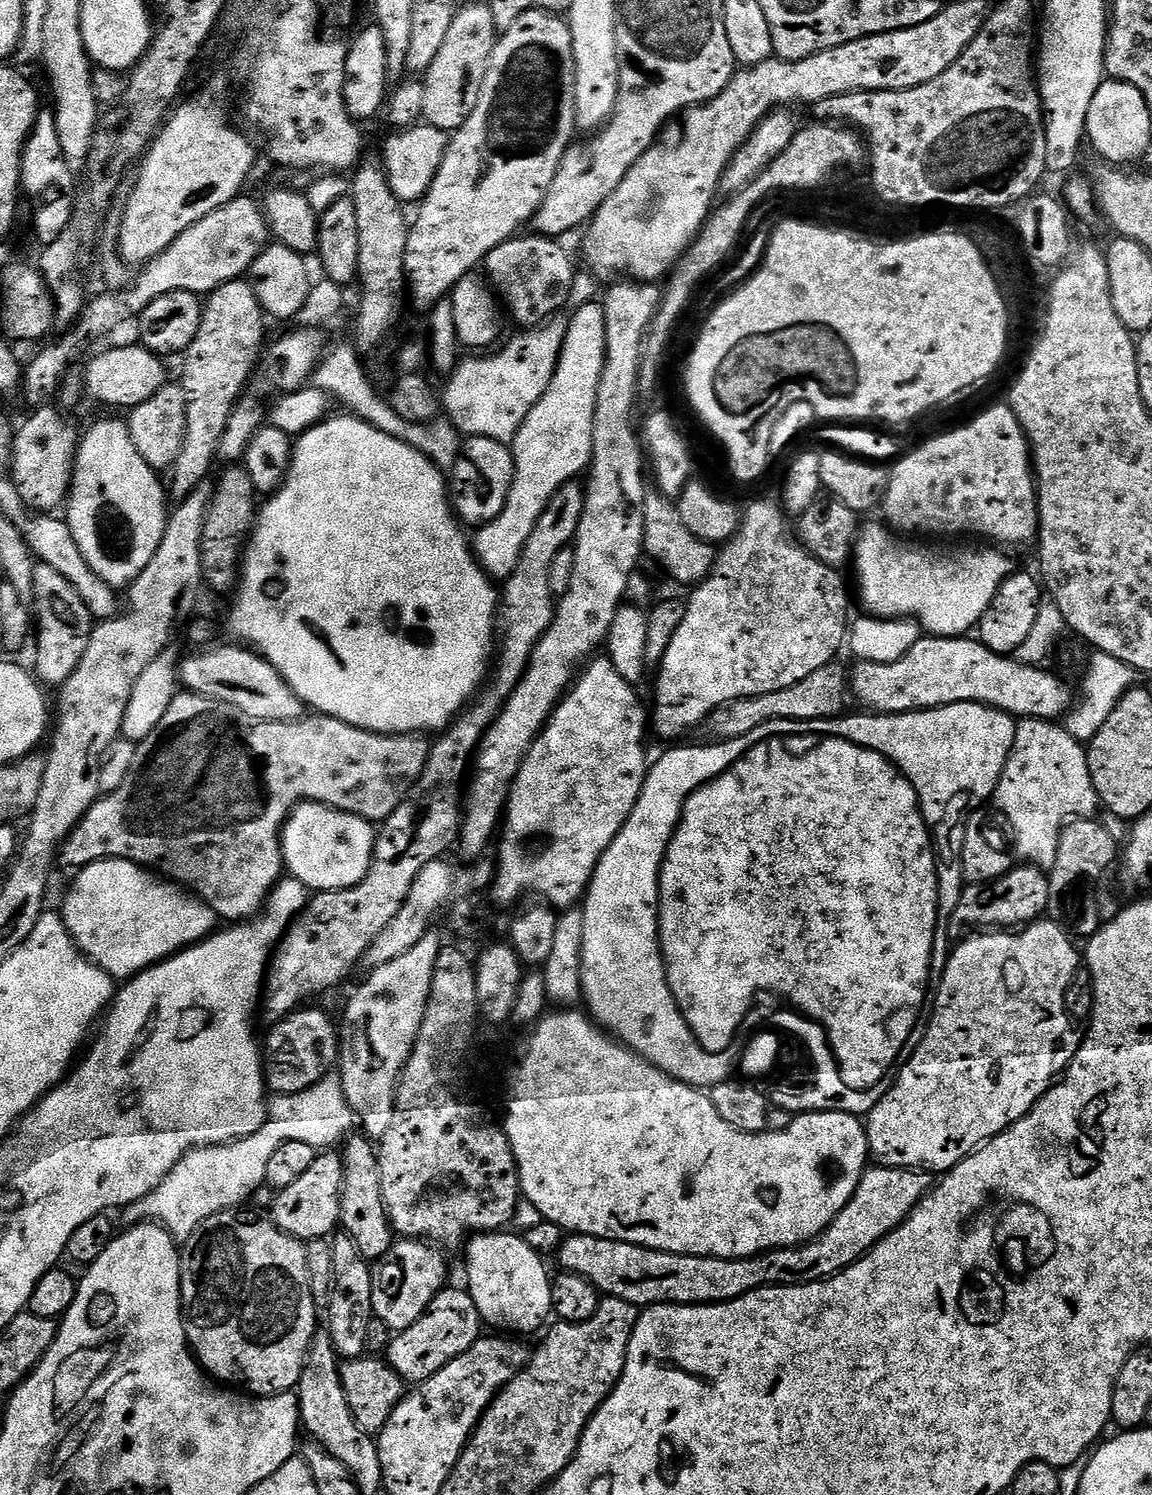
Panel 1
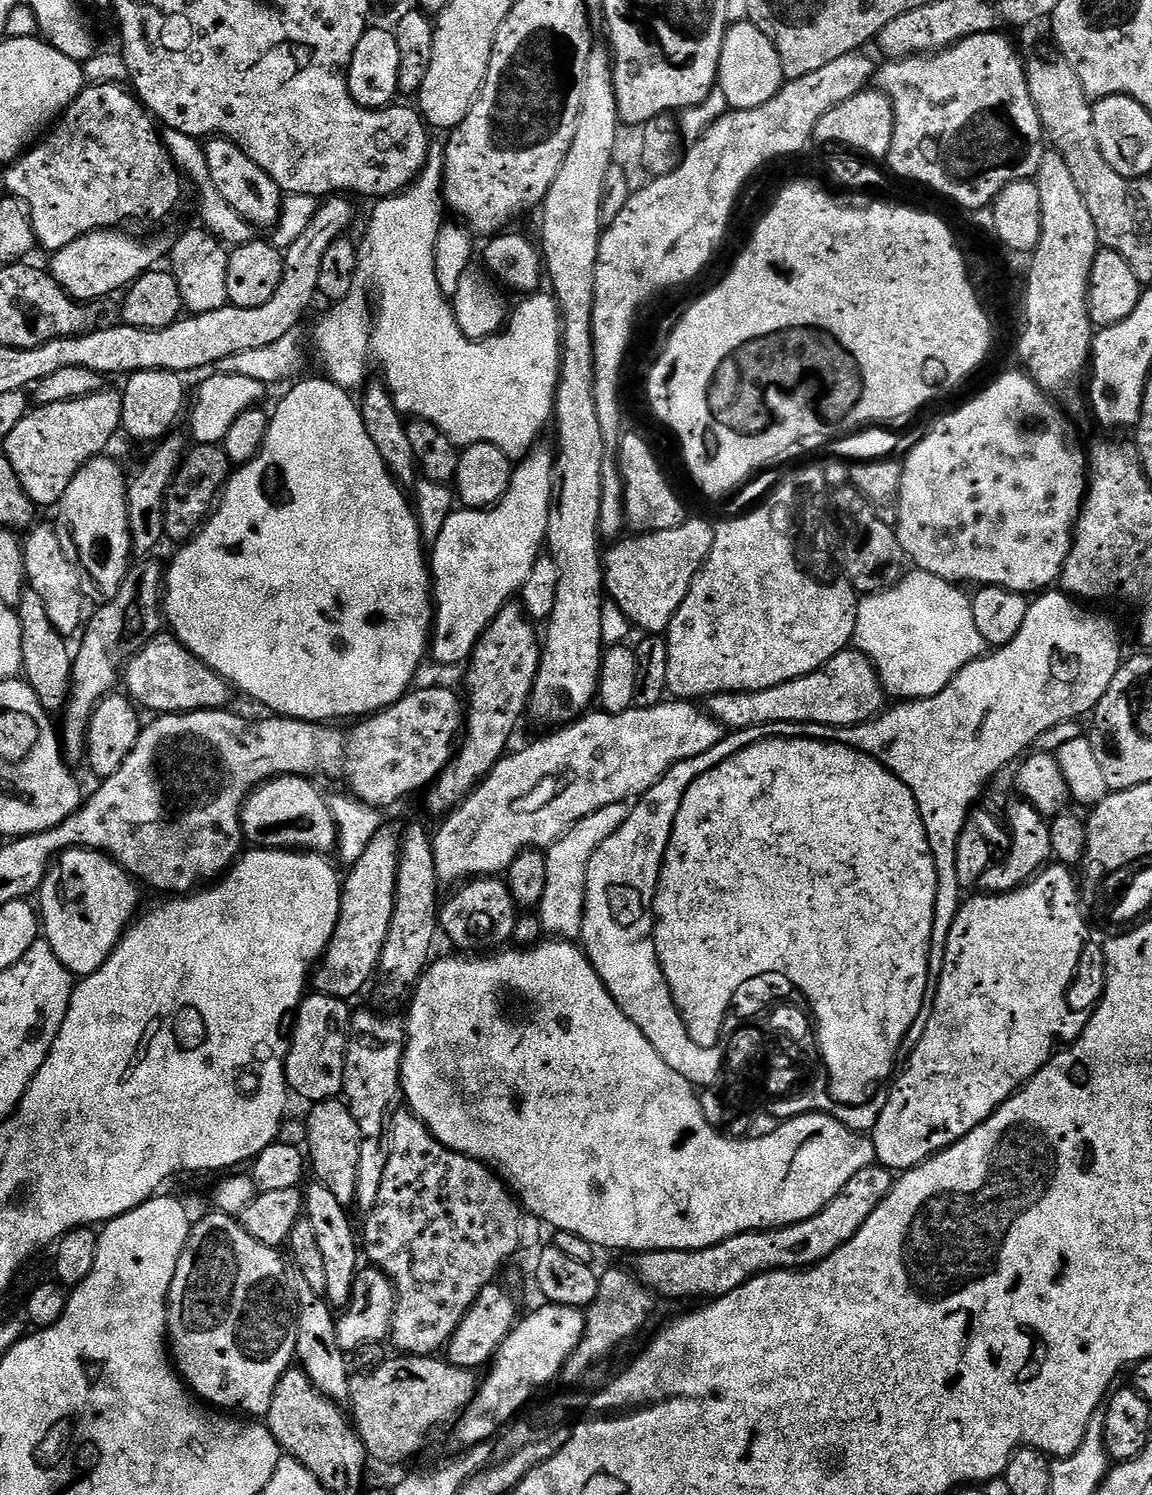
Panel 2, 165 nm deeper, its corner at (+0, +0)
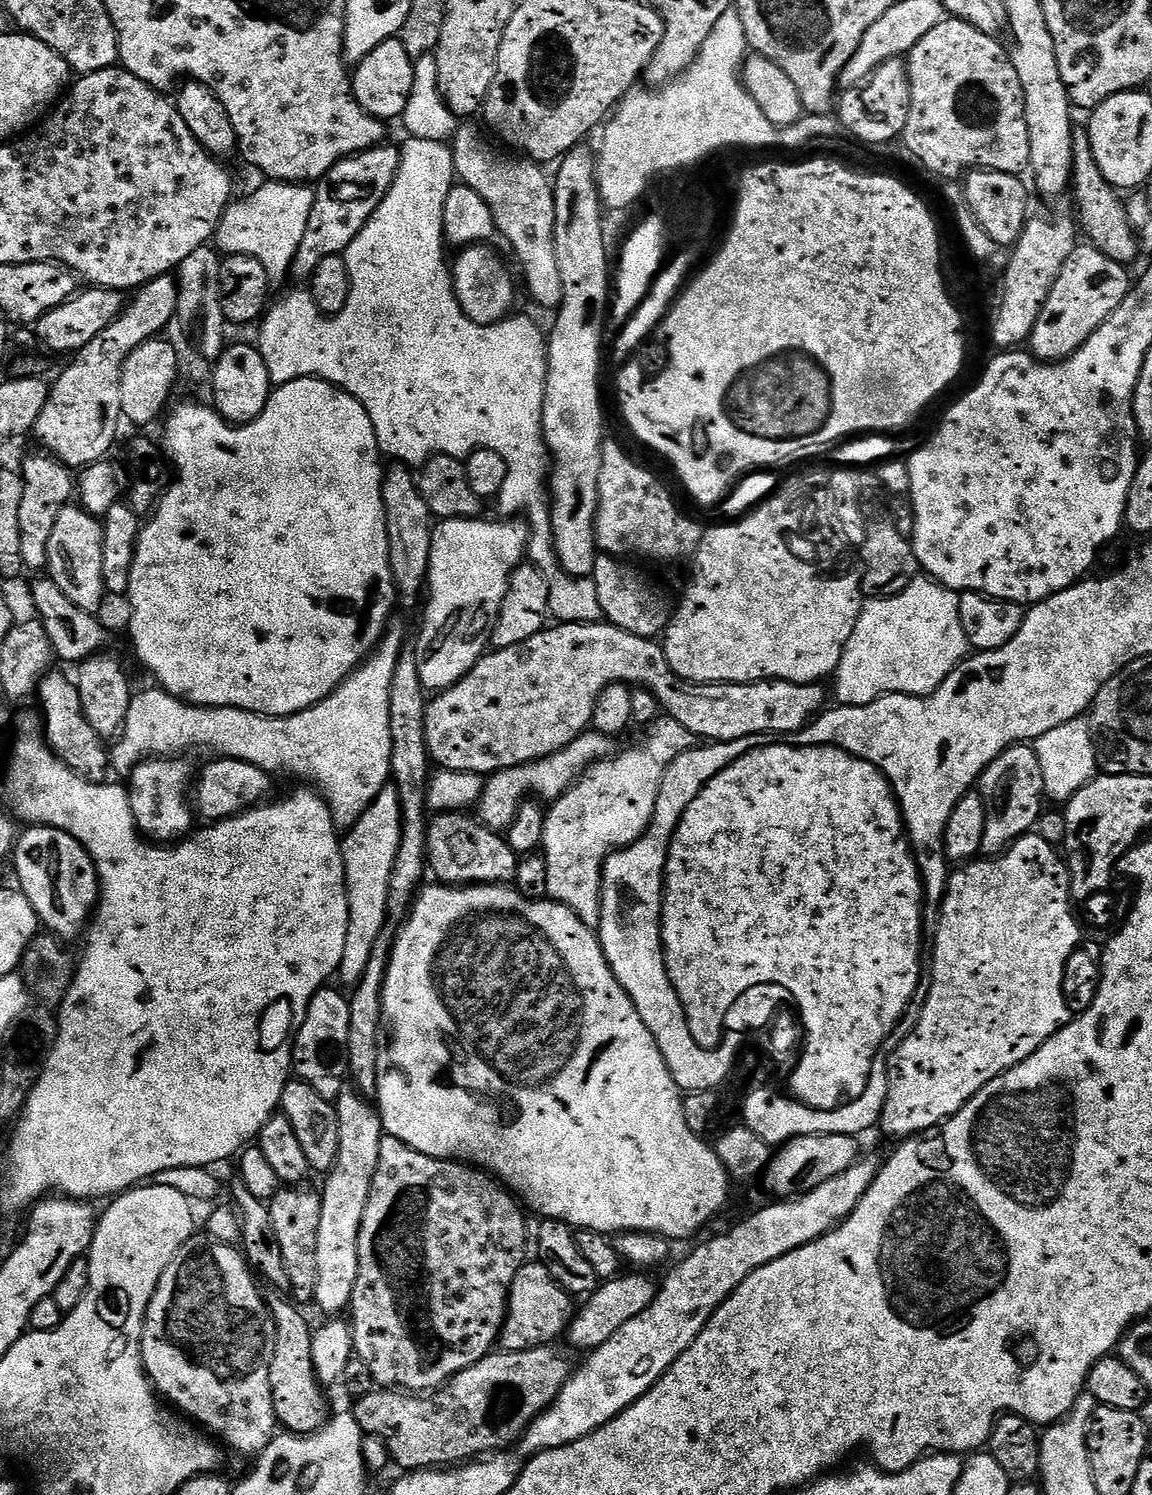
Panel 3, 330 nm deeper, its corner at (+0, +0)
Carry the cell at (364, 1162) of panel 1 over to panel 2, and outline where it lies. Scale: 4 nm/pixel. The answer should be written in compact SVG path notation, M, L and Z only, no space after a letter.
M343 1099L321 1100L313 1103L306 1119L306 1156L310 1168L316 1171L315 1179L325 1184L346 1206L356 1203L358 1190L358 1158L360 1157L360 1131L358 1122L348 1113L348 1105Z

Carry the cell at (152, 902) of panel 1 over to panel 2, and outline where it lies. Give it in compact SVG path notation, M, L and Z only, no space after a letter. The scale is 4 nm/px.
M71 848L68 852L60 853L58 867L48 869L48 876L39 890L38 915L42 921L43 939L47 940L58 962L62 962L62 966L66 966L73 977L83 978L94 974L107 962L138 915L136 907L140 904L139 890L137 881L103 852L94 852L91 848Z

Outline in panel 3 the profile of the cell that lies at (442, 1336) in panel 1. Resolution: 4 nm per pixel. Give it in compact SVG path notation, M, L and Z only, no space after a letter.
M539 1262L527 1263L518 1270L514 1282L508 1291L508 1313L504 1319L504 1328L500 1332L498 1341L499 1347L506 1352L528 1352L531 1348L543 1348L551 1345L552 1340L556 1340L565 1333L573 1315L574 1315L573 1297L568 1293L561 1284L556 1281Z

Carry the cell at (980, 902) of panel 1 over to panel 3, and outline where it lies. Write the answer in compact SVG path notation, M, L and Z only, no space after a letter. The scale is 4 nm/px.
M1013 744L998 758L994 758L994 762L990 762L979 778L978 791L988 815L980 851L988 858L999 856L1012 847L1013 840L1027 836L1035 829L1041 812L1046 808L1042 766L1038 762L1035 747Z

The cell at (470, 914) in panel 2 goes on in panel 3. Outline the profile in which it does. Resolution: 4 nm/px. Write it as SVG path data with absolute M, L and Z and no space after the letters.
M440 810L428 822L426 868L437 881L449 886L507 884L516 879L518 854L510 850L507 839L481 824L475 815Z

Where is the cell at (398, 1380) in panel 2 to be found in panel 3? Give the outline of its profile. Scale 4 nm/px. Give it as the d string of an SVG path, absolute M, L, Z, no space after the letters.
M545 1346L543 1348L531 1348L528 1352L506 1352L503 1350L493 1351L486 1358L482 1358L476 1364L471 1364L466 1370L462 1370L457 1376L452 1377L442 1388L435 1389L427 1394L413 1394L395 1388L377 1387L371 1392L367 1392L365 1396L359 1397L355 1401L354 1415L358 1426L368 1436L377 1436L384 1443L388 1451L391 1463L397 1464L398 1467L404 1468L400 1470L419 1470L421 1468L442 1468L445 1466L459 1466L467 1461L483 1458L491 1453L501 1450L508 1450L515 1446L524 1436L527 1430L542 1413L547 1410L554 1402L554 1398L562 1390L562 1386L568 1380L570 1375L570 1367L568 1368L568 1360L560 1352L555 1352L555 1347Z

